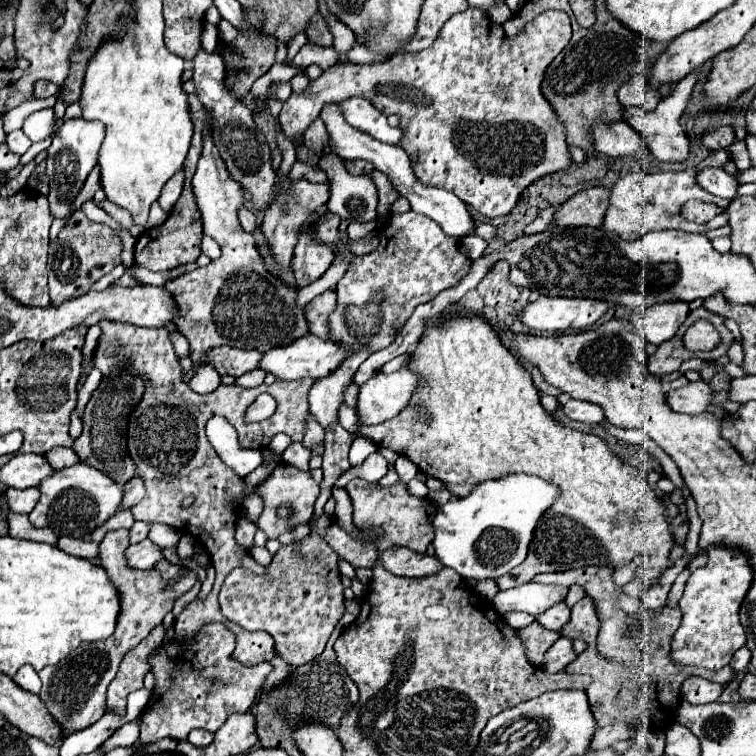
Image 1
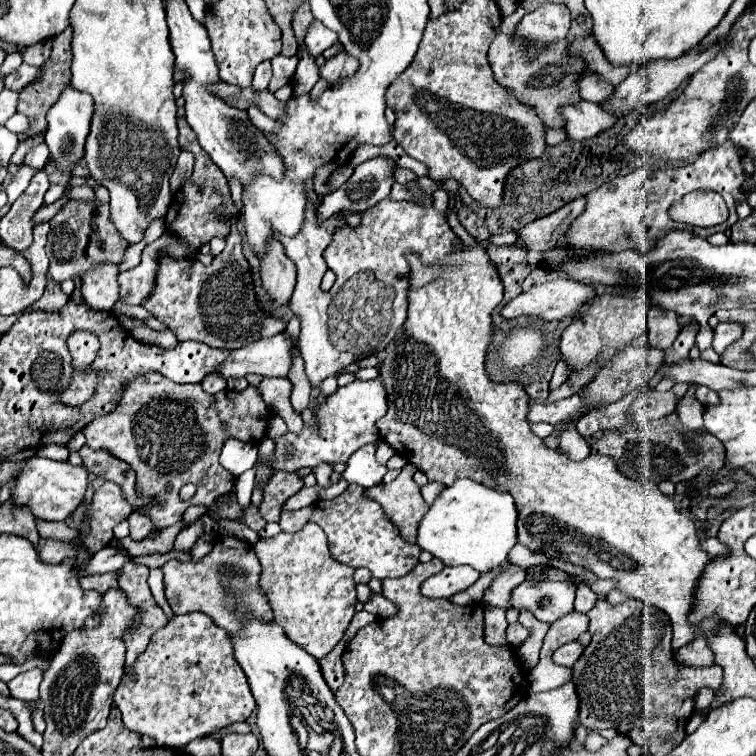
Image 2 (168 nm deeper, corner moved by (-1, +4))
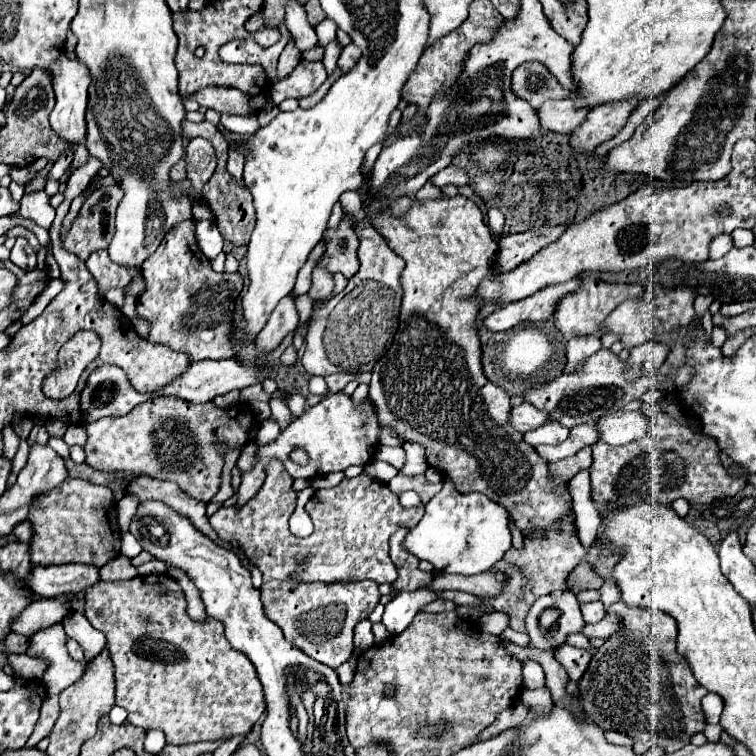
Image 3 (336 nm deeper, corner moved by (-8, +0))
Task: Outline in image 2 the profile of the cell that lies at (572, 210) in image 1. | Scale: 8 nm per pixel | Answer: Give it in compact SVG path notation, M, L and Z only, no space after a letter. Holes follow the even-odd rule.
M576 198L568 206L562 206L562 210L556 210L556 214L548 214L548 218L540 218L516 230L518 240L526 250L534 252L544 252L548 248L554 248L556 242L566 234L568 226L574 222L574 218L584 212L584 206L586 198Z

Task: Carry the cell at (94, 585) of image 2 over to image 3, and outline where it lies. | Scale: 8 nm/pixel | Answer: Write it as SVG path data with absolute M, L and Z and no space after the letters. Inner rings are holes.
M169 574L97 582L85 592L85 618L109 638L109 654L117 680L117 706L127 710L127 722L145 730L161 728L167 744L181 746L223 736L243 736L265 712L263 690L251 662L229 646L217 620L209 618L199 624L187 616L183 592Z

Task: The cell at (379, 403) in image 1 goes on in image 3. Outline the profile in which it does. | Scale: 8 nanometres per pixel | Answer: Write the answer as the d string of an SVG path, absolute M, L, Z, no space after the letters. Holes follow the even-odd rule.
M343 392L329 394L321 402L317 402L315 406L307 408L303 412L303 416L295 418L279 434L279 438L275 442L259 448L259 462L255 464L255 470L249 470L247 474L241 476L241 490L239 490L237 504L243 504L255 496L255 492L265 482L265 468L267 468L269 460L273 460L273 458L283 462L285 470L293 478L311 480L317 474L343 472L349 466L365 466L367 462L371 462L371 458L379 446L379 434L381 434L381 426L377 422L377 410L369 398L365 398L363 402L355 402L351 396L347 396ZM295 446L303 446L309 452L307 466L297 466L289 460L289 452Z

